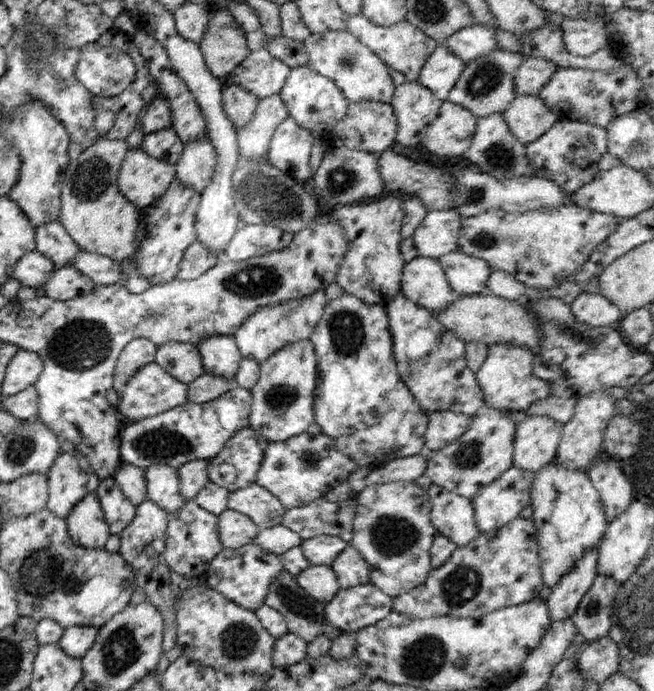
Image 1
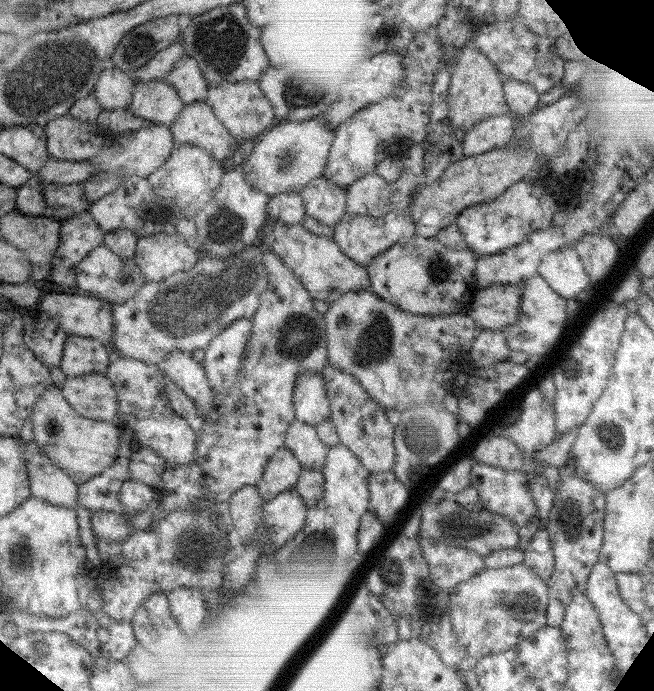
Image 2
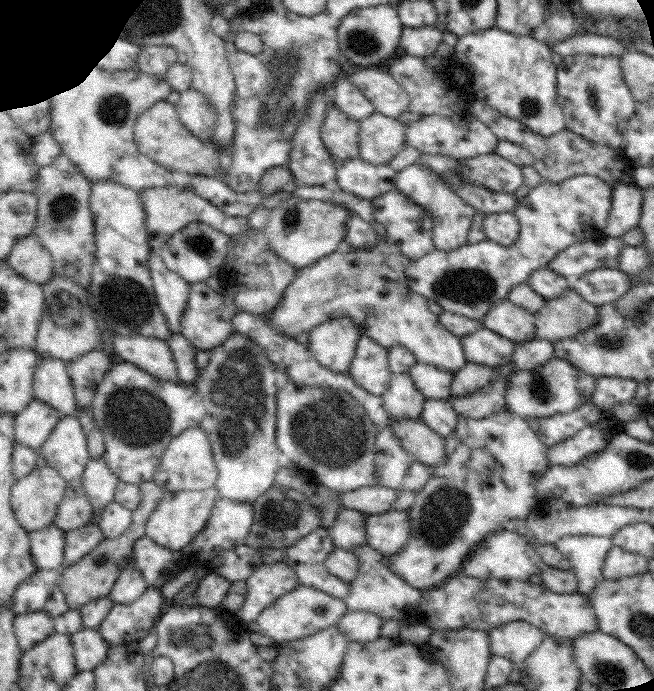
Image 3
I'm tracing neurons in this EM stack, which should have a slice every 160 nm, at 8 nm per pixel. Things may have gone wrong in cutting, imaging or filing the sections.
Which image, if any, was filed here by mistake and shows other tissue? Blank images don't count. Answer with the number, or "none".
none

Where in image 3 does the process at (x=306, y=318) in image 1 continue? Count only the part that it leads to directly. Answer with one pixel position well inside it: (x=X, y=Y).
(x=370, y=366)

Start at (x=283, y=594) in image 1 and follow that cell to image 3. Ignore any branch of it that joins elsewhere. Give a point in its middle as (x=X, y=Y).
(x=568, y=315)

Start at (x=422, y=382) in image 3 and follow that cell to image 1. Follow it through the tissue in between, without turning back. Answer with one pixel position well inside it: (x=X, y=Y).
(x=221, y=358)

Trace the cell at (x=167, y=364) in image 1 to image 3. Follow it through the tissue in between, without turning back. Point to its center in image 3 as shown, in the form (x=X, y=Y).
(x=403, y=396)

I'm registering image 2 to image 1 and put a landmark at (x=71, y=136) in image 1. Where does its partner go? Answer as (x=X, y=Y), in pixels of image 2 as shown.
(x=8, y=418)

